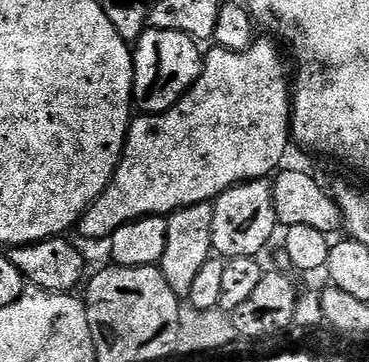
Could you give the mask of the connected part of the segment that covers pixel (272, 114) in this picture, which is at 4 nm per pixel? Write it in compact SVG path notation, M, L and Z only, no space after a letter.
M254 40L253 45L247 47L247 51L231 51L230 49L213 47L210 53L208 50L204 54L205 66L201 68L199 79L195 79L195 83L182 95L175 107L171 107L162 113L147 113L132 118L129 134L125 140L125 150L121 152L121 162L117 165L115 175L109 180L109 186L89 204L89 210L81 216L79 230L81 229L82 238L97 240L112 237L113 232L119 227L137 221L140 217L159 217L174 213L176 209L186 209L192 205L204 205L212 202L223 191L227 191L236 185L242 185L245 181L260 181L268 178L282 164L280 161L284 159L289 145L291 146L291 69L290 66L289 69L285 66L285 61L281 58L280 51L277 50L275 43L277 41L269 40L271 41Z

